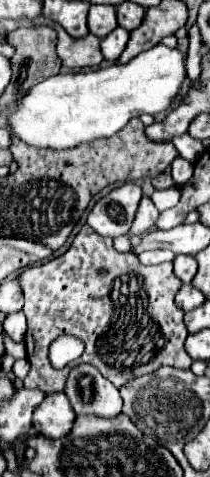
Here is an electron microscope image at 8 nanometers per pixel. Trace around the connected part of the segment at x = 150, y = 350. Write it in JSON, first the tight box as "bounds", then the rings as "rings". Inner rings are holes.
{"bounds":[19,226,191,394],"rings":[[[83,226],[75,236],[71,248],[53,260],[47,260],[37,266],[29,266],[19,274],[19,282],[25,294],[23,312],[27,316],[27,360],[31,362],[31,370],[23,380],[25,388],[37,388],[47,394],[55,390],[65,390],[65,380],[71,366],[63,370],[55,370],[47,358],[47,350],[55,338],[61,334],[73,334],[85,344],[85,352],[79,358],[79,364],[93,364],[107,380],[111,380],[117,388],[127,384],[129,380],[157,370],[157,366],[175,366],[189,368],[191,356],[185,352],[183,342],[187,338],[187,328],[183,324],[183,310],[175,306],[175,294],[181,288],[179,278],[173,274],[173,264],[163,262],[157,266],[145,266],[131,252],[119,254],[113,250],[113,240],[99,236],[91,226]]]}

